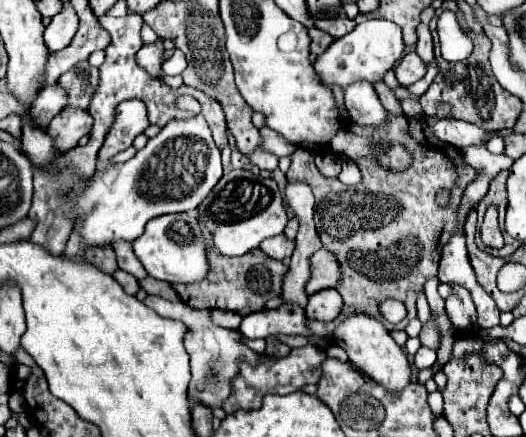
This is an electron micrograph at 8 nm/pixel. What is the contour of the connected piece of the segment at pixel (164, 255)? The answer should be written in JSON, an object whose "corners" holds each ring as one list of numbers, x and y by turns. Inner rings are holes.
{"corners":[[175,213,175,215,165,215,165,217,157,217,149,221,149,225,145,227,145,233,137,241,133,241,133,251,151,277,167,281,167,283,197,283,197,281,203,281,209,273,207,247,205,247,199,219,195,213],[175,221,185,221,191,227,193,231,191,243,177,243,169,237,169,229]]}

